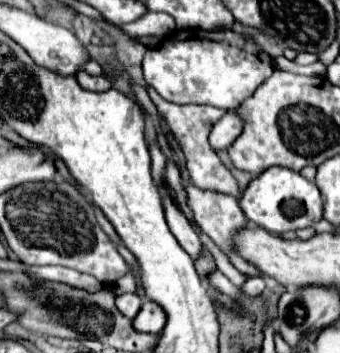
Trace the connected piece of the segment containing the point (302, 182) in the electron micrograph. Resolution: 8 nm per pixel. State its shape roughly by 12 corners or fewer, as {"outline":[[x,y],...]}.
{"outline":[[272,166],[240,208],[272,234],[314,226],[324,202],[314,182]]}

